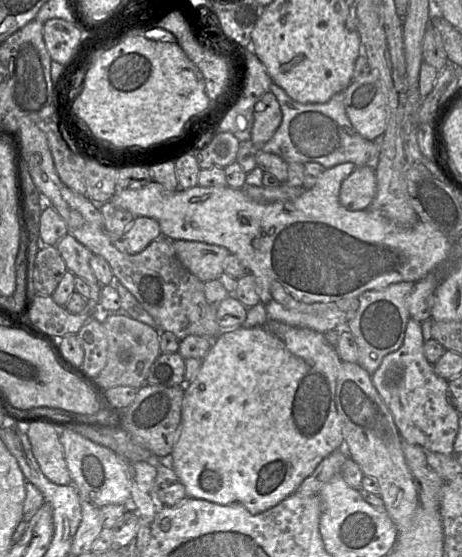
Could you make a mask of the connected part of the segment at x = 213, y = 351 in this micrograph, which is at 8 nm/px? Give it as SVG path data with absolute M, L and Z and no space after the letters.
M268 320L254 328L240 326L235 330L221 333L211 341L212 346L202 359L196 378L188 385L184 393L181 424L178 439L170 454L170 467L184 485L187 497L221 505L241 505L251 514L259 514L293 494L326 456L339 447L344 448L343 427L335 401L337 375L342 360L336 348L328 343L324 333L275 320Z

